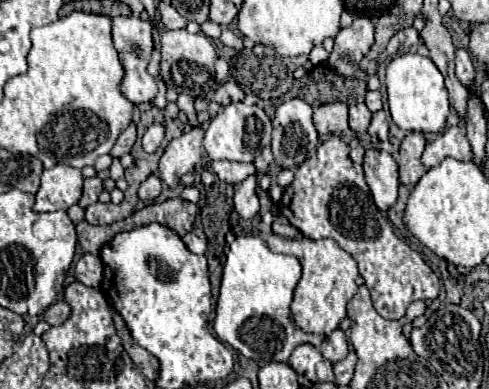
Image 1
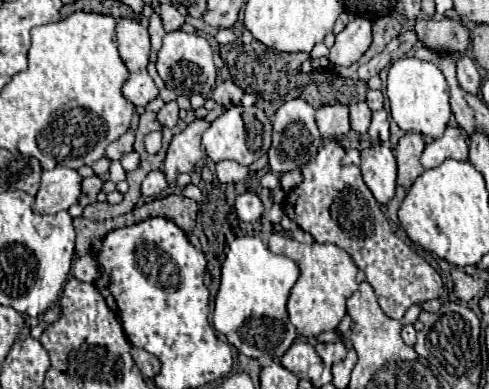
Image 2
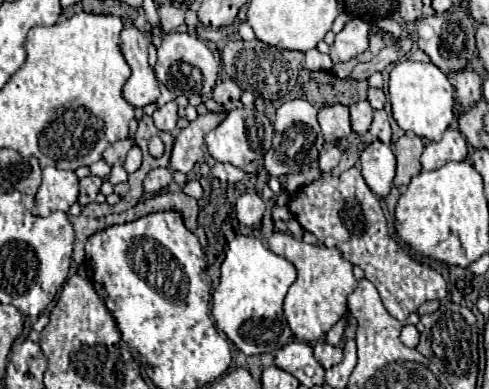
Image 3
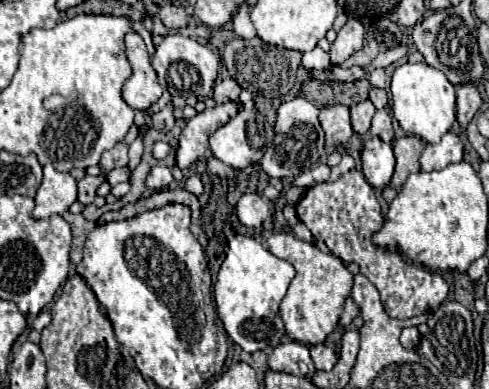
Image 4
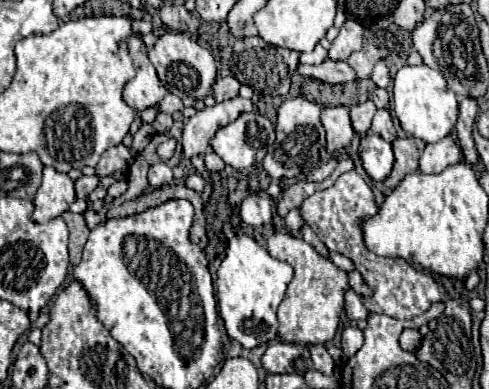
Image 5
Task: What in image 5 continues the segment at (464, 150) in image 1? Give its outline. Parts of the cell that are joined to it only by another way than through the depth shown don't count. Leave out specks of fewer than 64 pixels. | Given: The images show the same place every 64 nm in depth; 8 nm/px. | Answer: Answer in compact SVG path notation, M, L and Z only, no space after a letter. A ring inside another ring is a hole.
M448 134L440 142L426 144L420 156L420 172L436 174L436 172L442 172L446 166L456 164L460 160L462 160L462 148L458 140L452 134Z

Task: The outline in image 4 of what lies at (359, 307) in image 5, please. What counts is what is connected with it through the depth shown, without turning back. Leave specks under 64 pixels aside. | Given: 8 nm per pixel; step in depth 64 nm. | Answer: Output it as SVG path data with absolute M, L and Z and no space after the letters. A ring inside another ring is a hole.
M348 298L348 302L346 302L346 306L344 306L344 312L342 312L342 320L340 320L340 328L342 330L346 330L348 326L350 326L350 322L354 320L358 316L358 308L356 308L356 304L352 302L352 298Z

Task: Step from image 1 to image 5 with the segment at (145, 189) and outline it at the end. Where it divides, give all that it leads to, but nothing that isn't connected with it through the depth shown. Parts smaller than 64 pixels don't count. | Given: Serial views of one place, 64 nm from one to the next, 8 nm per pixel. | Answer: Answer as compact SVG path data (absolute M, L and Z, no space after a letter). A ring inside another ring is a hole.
M158 162L150 168L148 172L148 182L152 188L160 188L164 184L172 184L174 178L172 178L172 170L164 164L164 162Z

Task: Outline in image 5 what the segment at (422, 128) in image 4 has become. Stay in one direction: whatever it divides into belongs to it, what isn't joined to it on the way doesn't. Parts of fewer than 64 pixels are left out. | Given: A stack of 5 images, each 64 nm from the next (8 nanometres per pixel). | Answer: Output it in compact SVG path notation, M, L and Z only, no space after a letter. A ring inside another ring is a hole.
M402 66L394 76L394 112L400 120L400 126L414 138L424 142L438 142L448 136L458 118L458 100L456 94L448 88L448 82L438 70L420 66Z

